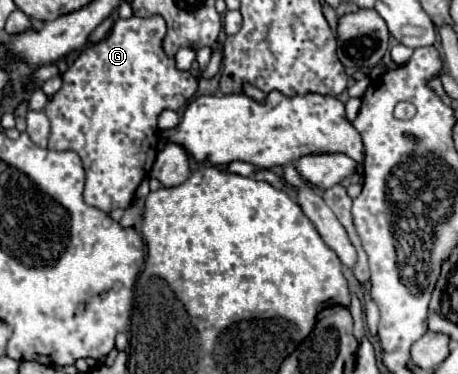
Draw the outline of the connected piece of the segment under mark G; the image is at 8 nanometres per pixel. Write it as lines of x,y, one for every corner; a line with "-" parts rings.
131,17
115,19
109,35
95,45
89,45
75,63
63,75
61,89
45,105
45,115
51,121
49,149
53,151
75,151
85,169
85,191
83,199
87,205
111,213
113,209
129,207
135,189
151,171
157,155
159,127
157,115
165,109
179,111
197,91
197,81
189,71
179,71
175,59
167,57
161,49
161,41
167,33
161,17

